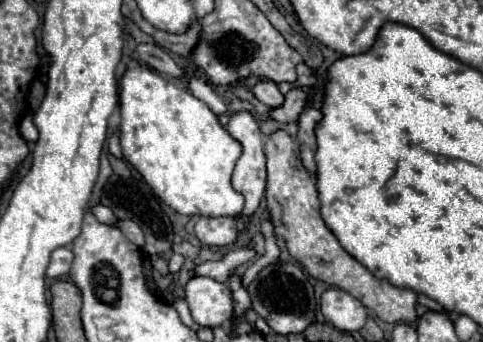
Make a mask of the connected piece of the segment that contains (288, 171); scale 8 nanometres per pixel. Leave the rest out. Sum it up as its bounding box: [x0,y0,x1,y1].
[265,131,417,323]

